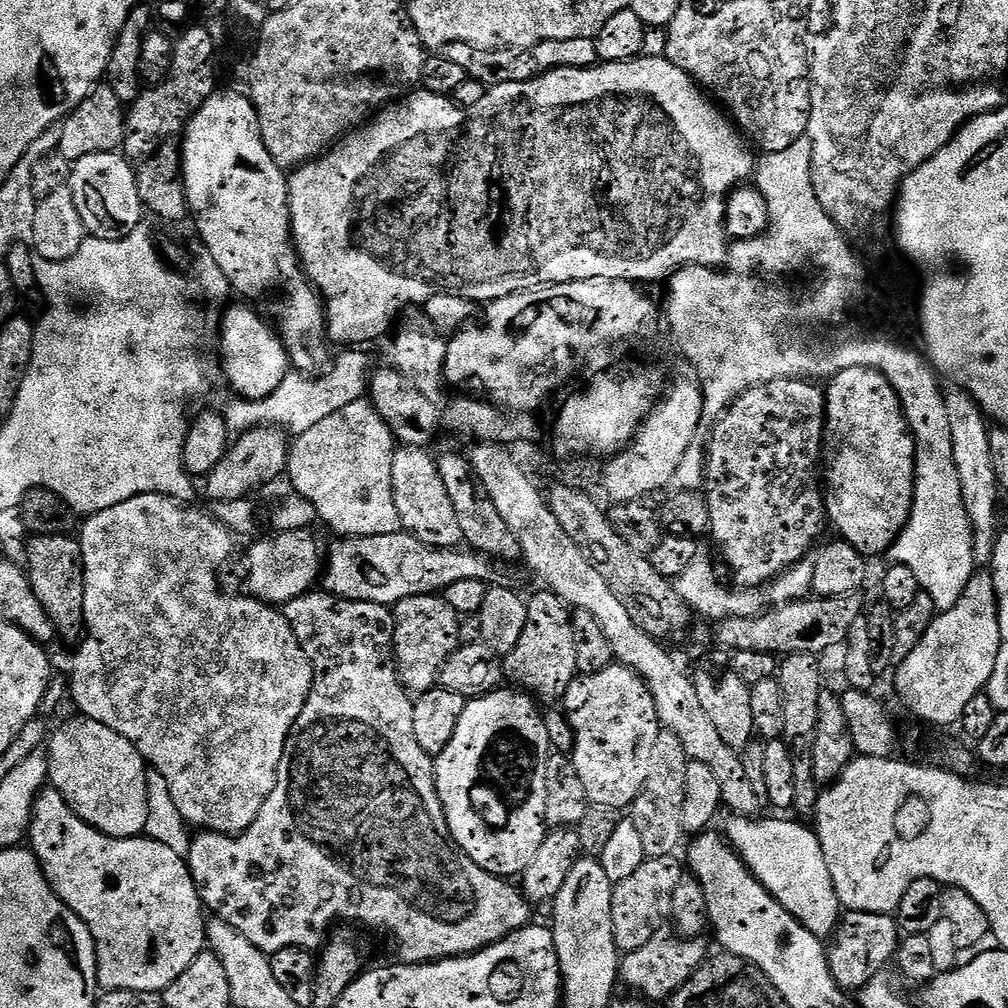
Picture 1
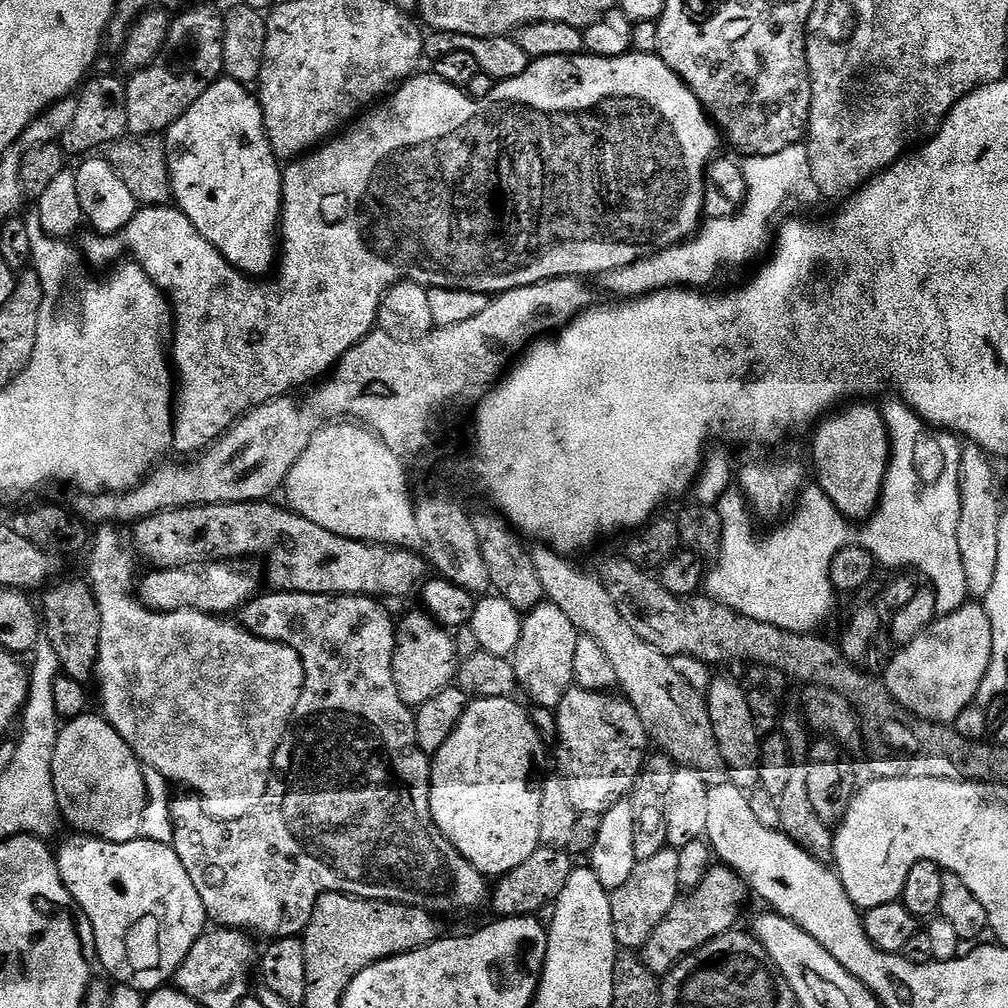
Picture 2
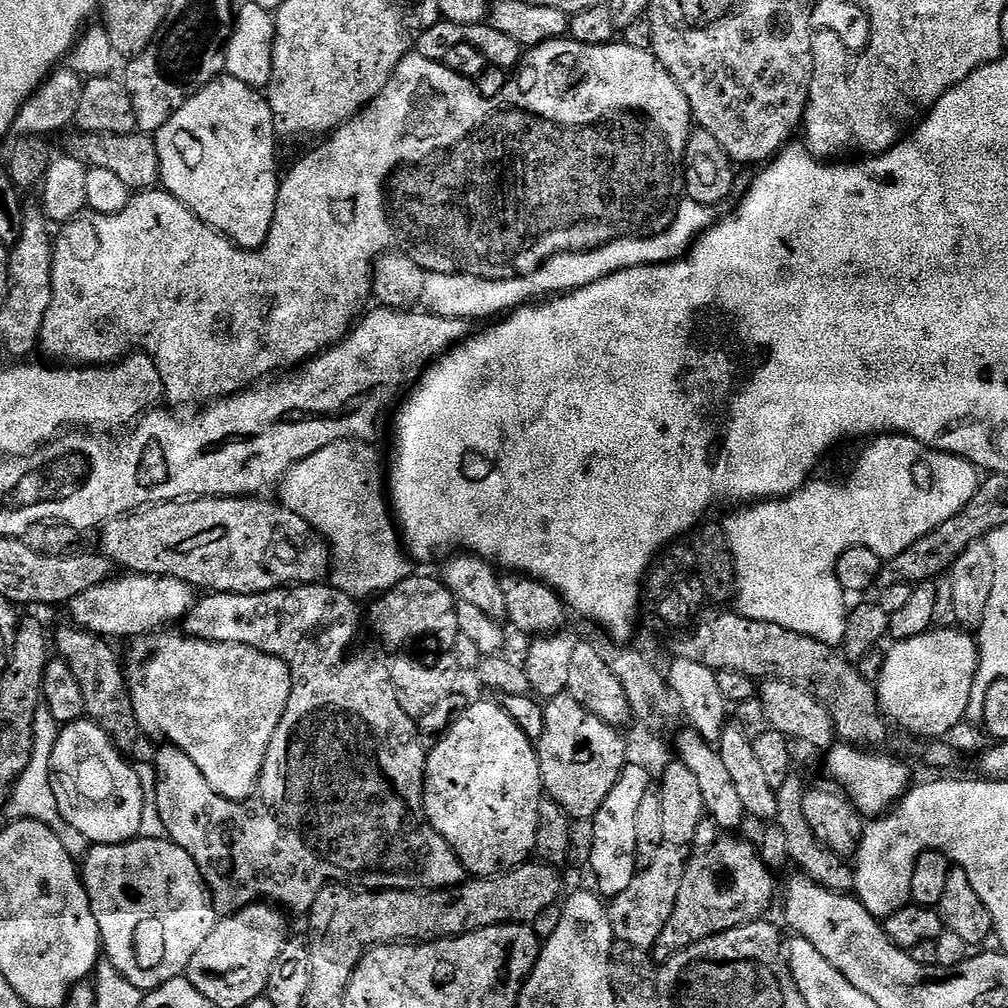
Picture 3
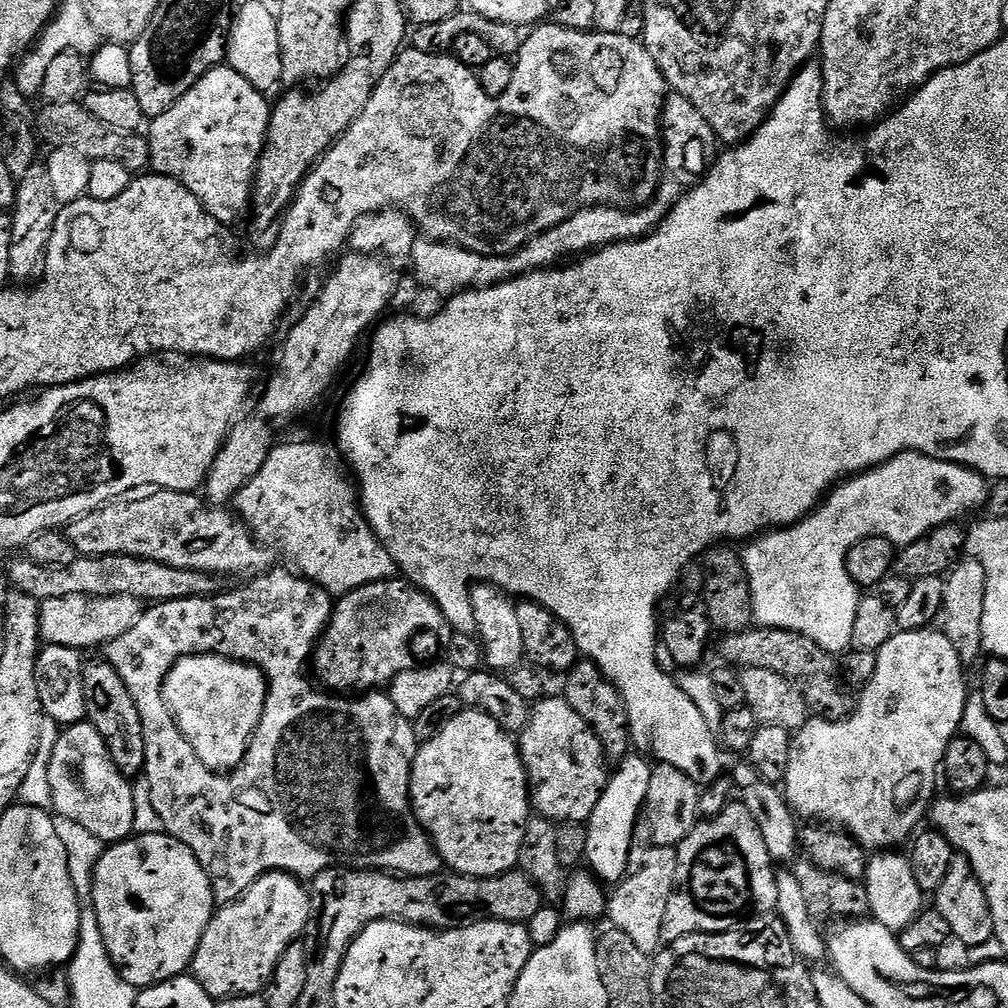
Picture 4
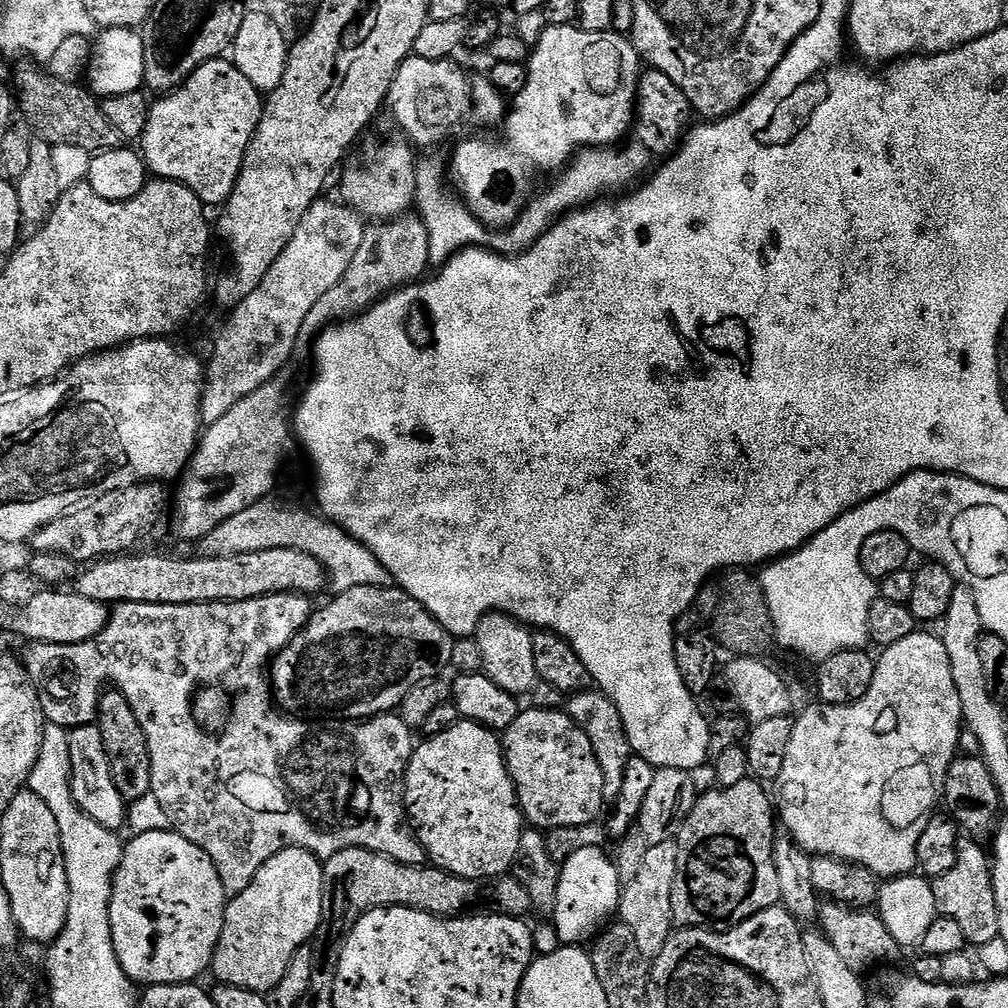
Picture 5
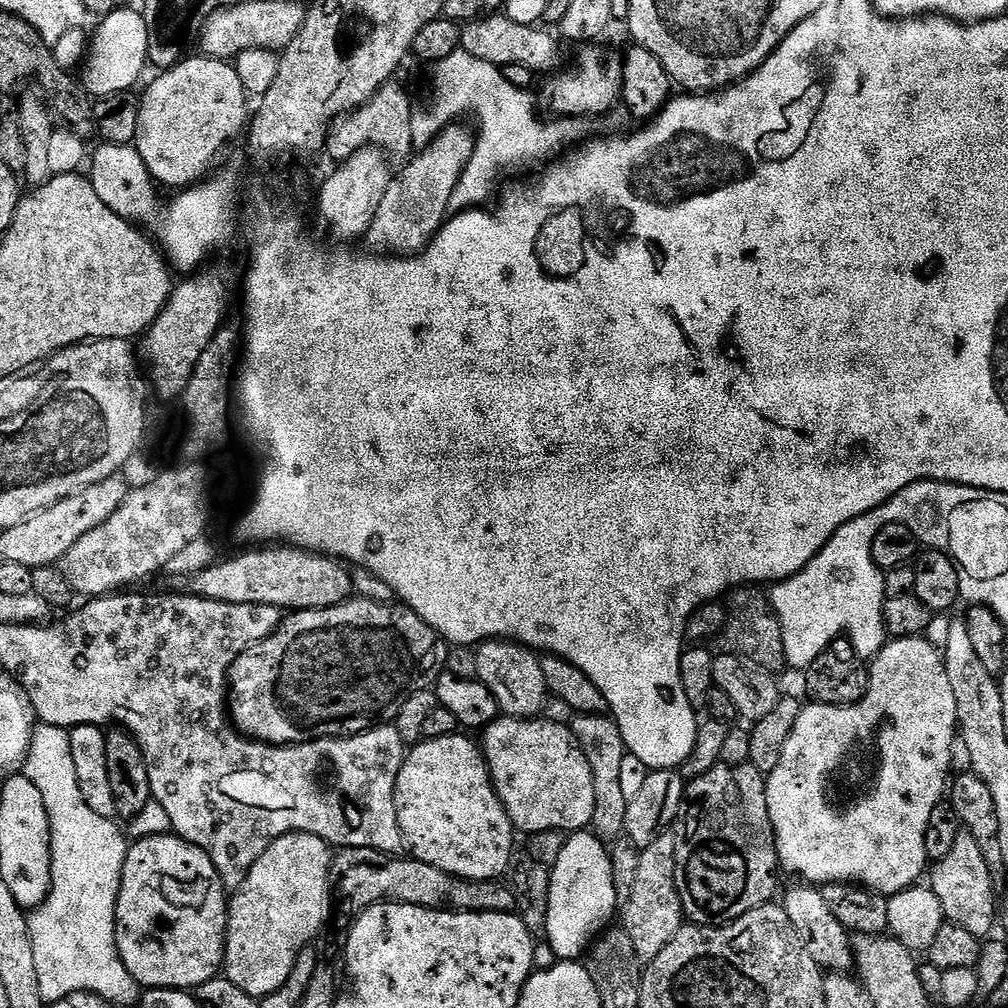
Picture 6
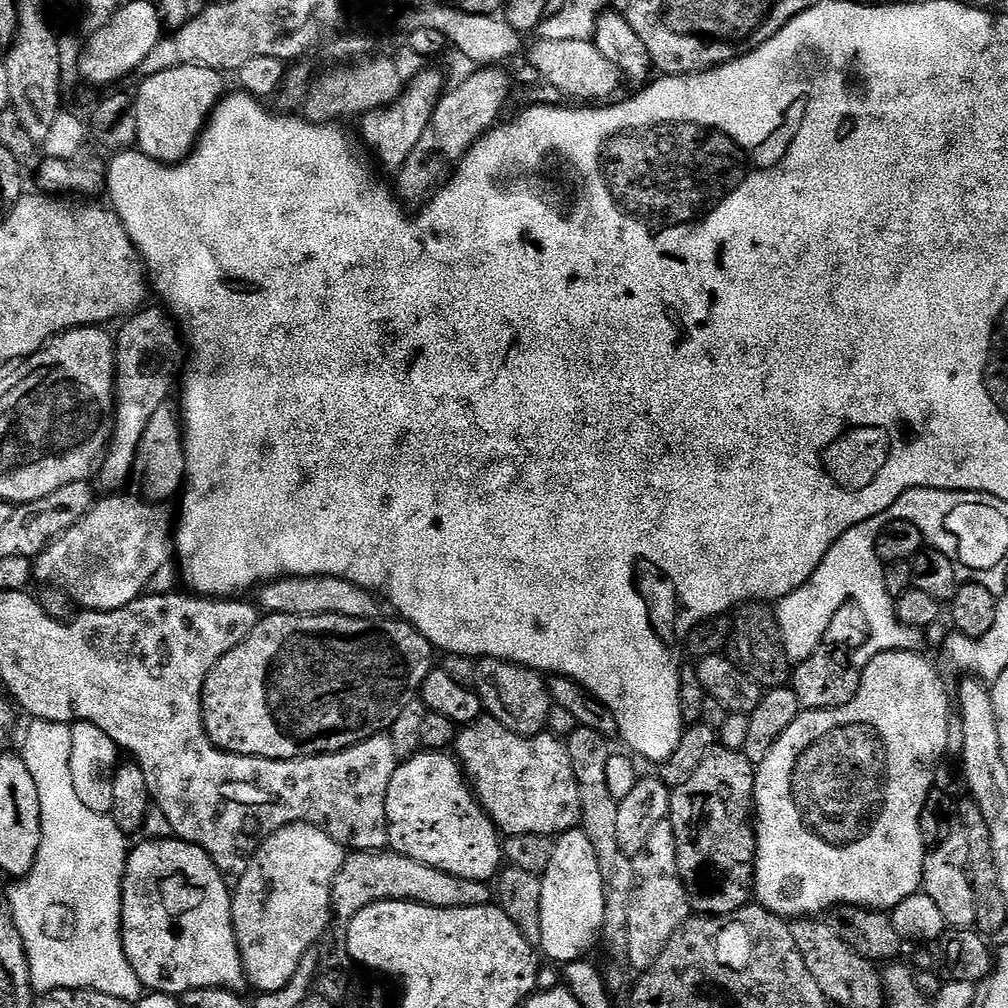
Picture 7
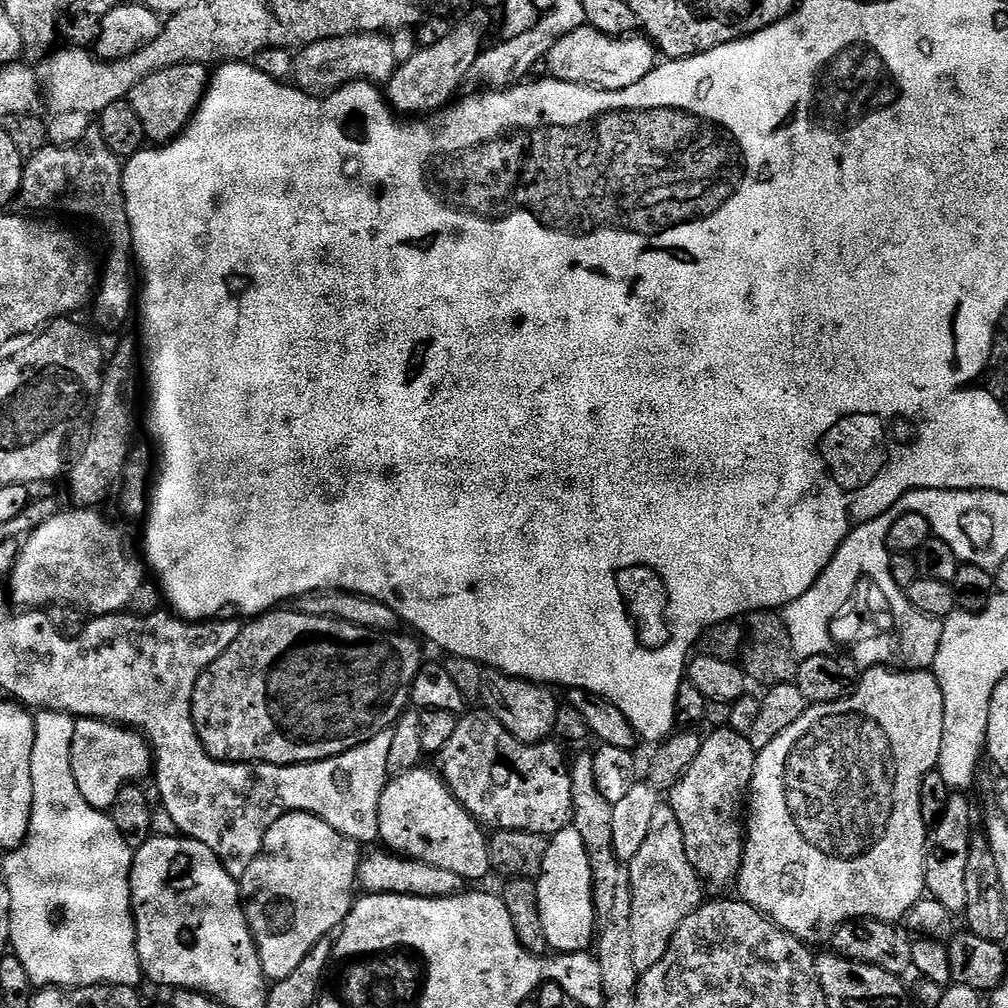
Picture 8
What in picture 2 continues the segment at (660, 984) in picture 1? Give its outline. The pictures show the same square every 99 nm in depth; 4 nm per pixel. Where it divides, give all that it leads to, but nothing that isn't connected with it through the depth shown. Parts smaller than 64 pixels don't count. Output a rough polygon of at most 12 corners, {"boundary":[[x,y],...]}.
{"boundary":[[712,866],[658,922],[640,961],[667,976],[733,931],[750,889]]}

